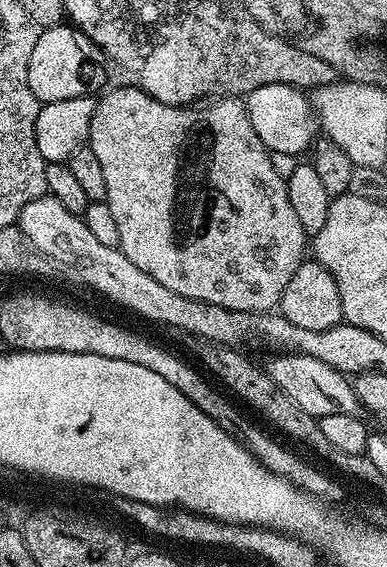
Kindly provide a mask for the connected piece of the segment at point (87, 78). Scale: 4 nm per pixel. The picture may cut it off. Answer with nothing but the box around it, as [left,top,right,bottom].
[28,25,107,104]

